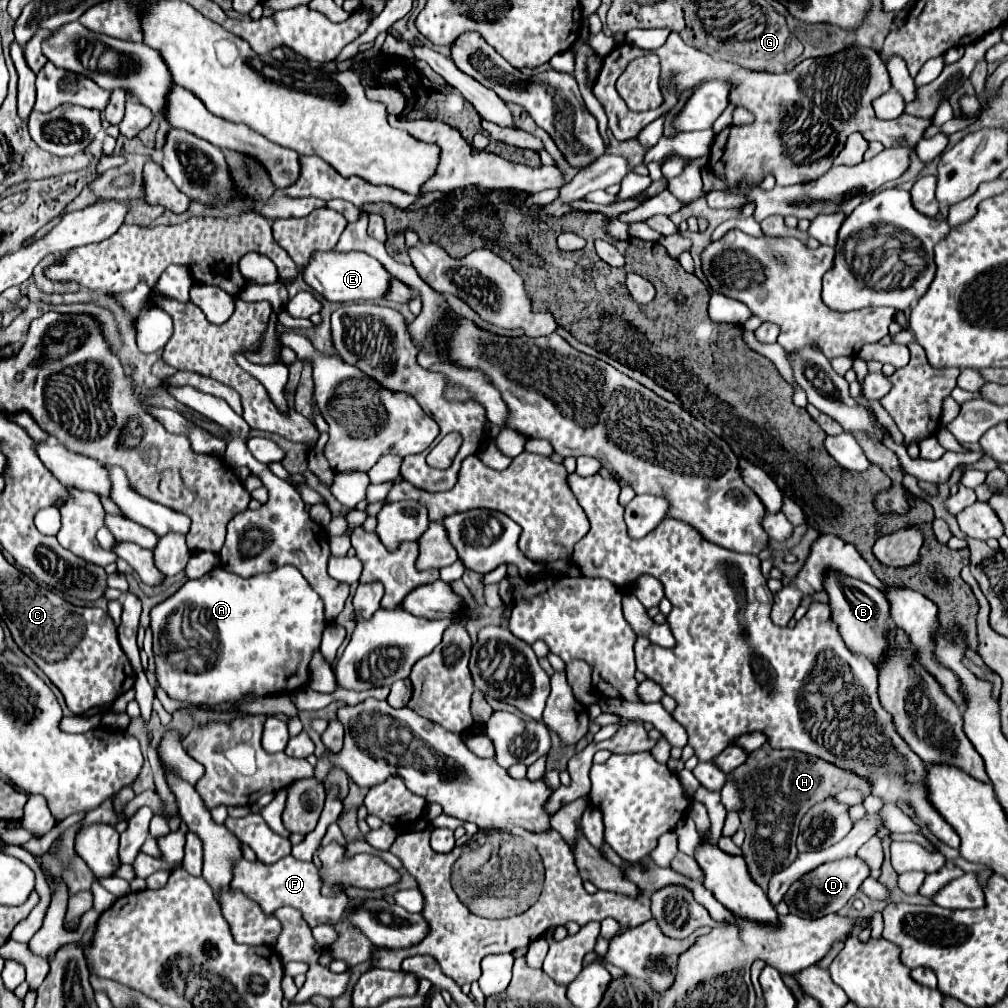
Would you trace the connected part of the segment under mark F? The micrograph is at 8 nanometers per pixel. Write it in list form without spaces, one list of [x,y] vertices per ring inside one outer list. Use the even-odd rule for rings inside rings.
[[[288,855],[272,865],[266,865],[262,861],[250,863],[250,861],[242,859],[236,865],[230,887],[242,889],[244,895],[248,895],[252,901],[256,901],[264,913],[274,913],[276,909],[288,905],[288,907],[302,911],[302,915],[310,923],[310,927],[316,927],[322,923],[336,925],[346,917],[348,897],[344,893],[340,893],[336,897],[324,897],[324,895],[320,895],[320,883],[322,883],[322,879],[320,879],[314,863],[304,863],[304,861],[298,861],[292,855]]]

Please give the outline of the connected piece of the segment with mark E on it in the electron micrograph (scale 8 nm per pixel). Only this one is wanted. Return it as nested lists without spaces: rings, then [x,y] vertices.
[[[316,251],[312,253],[308,265],[302,269],[302,277],[306,285],[310,285],[316,293],[320,293],[328,301],[346,303],[346,301],[370,301],[380,299],[384,291],[388,289],[388,271],[370,255],[352,251],[352,253],[340,253],[340,251]]]

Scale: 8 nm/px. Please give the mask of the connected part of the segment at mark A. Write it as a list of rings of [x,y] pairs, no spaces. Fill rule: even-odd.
[[[216,567],[200,579],[186,581],[172,597],[154,605],[150,611],[150,629],[154,635],[156,677],[160,687],[168,693],[168,697],[198,707],[206,703],[236,703],[248,695],[284,695],[306,687],[310,681],[308,665],[312,655],[318,651],[326,629],[326,617],[322,599],[318,599],[316,591],[300,575],[300,571],[296,571],[296,567],[278,567],[276,571],[260,573],[248,579]],[[178,613],[180,619],[186,619],[184,635],[172,637],[170,631],[178,627],[170,623],[170,617]]]

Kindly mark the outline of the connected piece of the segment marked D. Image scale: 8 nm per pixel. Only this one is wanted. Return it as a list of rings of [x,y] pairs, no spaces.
[[[844,857],[838,861],[828,861],[816,867],[814,871],[800,877],[784,895],[784,903],[790,907],[790,913],[800,917],[822,917],[828,913],[838,913],[860,889],[864,879],[870,875],[870,867],[858,857]]]

